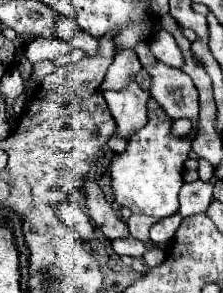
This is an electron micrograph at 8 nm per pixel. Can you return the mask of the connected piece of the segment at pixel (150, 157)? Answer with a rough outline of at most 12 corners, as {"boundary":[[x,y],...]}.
{"boundary":[[151,98],[147,124],[111,158],[113,200],[133,214],[179,210],[195,134]]}

